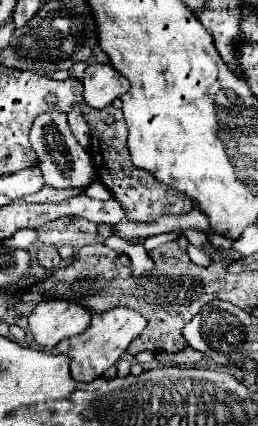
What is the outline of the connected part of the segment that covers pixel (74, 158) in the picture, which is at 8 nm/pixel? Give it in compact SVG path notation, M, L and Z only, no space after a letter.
M48 112L34 120L34 126L30 130L30 144L38 154L38 166L44 174L46 186L52 186L58 190L74 190L74 192L84 194L86 188L98 180L92 156L72 136L64 138L62 134L70 134L70 126L66 122L64 112Z

